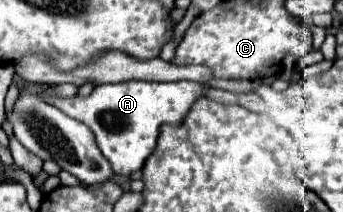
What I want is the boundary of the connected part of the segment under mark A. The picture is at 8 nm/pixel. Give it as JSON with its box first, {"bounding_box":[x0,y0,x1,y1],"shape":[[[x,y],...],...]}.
{"bounding_box":[38,81,204,175],"shape":[[[130,81],[116,85],[98,85],[88,97],[58,97],[54,87],[42,85],[38,97],[58,109],[62,109],[72,119],[82,121],[94,133],[102,155],[112,163],[114,173],[132,175],[140,171],[146,159],[156,149],[156,139],[164,123],[178,125],[188,115],[190,107],[204,95],[202,83],[176,81],[176,83],[148,83]]]}

